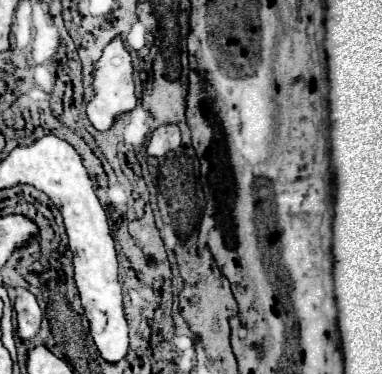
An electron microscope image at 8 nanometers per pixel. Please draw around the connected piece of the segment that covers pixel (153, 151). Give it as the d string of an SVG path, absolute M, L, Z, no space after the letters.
M162 125L152 133L146 153L154 157L162 157L164 153L176 149L180 145L180 129L178 125Z

